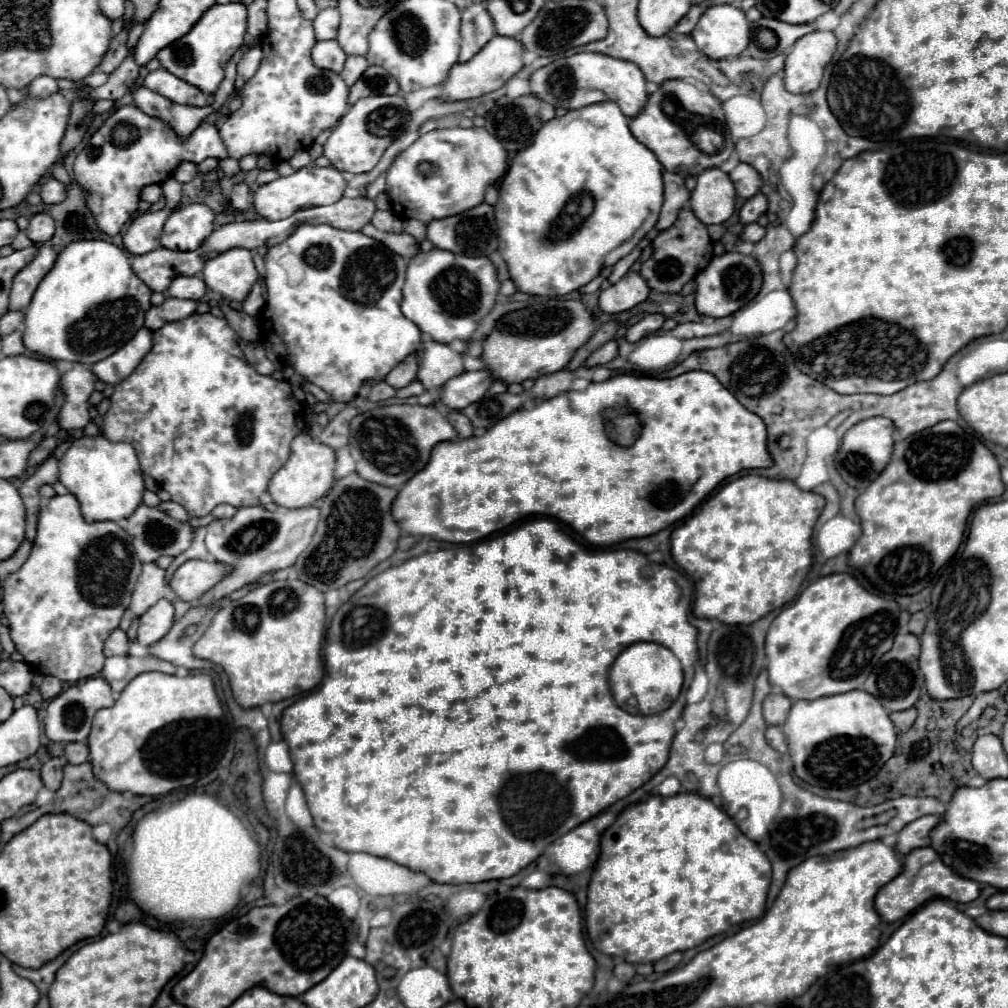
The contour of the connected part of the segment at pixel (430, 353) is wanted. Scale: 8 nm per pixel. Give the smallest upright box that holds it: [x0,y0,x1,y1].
[418,341,464,389]

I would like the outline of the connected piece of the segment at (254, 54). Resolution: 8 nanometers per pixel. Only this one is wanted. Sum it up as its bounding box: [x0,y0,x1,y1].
[236,47,262,89]

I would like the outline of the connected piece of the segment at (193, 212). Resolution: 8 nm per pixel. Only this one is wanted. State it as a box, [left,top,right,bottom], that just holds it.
[162,203,214,251]

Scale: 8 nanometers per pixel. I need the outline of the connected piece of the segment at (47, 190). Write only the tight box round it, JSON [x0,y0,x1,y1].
[40,179,66,203]

